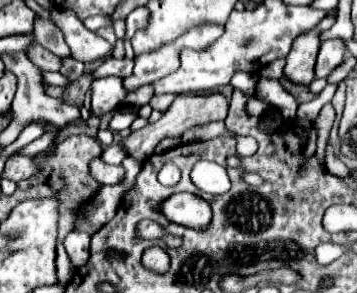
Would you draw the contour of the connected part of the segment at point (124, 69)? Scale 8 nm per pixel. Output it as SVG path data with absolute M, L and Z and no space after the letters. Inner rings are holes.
M106 58L94 72L92 72L92 76L94 78L100 78L100 76L122 76L122 78L128 78L130 76L130 72L132 72L132 60L126 60L126 58L122 58L122 60L116 60L116 58Z

